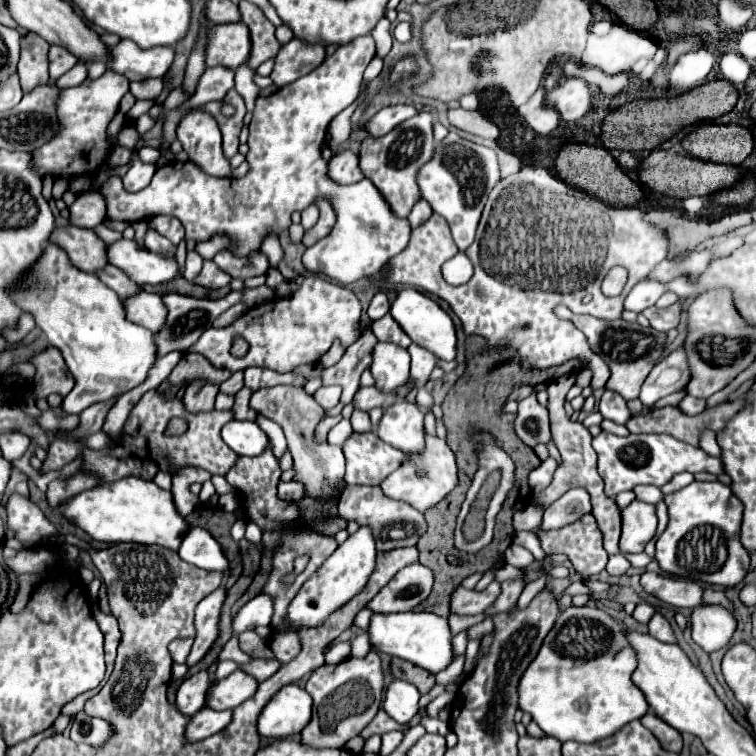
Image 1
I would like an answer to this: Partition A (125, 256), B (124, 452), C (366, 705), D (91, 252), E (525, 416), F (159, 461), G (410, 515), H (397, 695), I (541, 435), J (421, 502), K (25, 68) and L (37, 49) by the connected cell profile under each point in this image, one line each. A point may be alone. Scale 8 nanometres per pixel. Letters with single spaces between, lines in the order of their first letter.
A
B F
C
D
E I
G
H
J
K L

